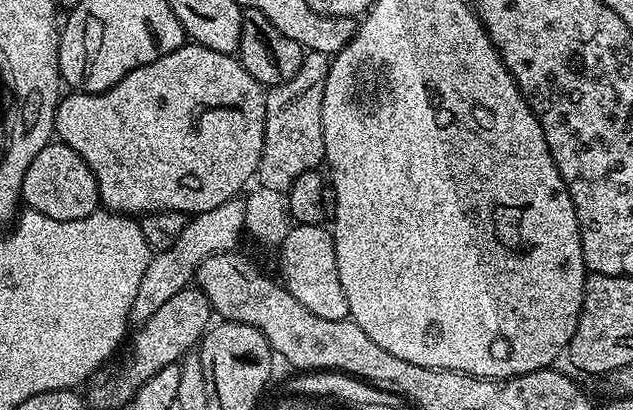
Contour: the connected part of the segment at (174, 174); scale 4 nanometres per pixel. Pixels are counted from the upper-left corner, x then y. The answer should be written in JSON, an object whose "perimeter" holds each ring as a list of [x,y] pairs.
{"perimeter":[[[184,43],[176,51],[148,63],[144,67],[136,67],[120,83],[116,83],[108,91],[103,93],[79,93],[70,91],[59,100],[58,110],[54,116],[54,131],[57,140],[63,145],[72,147],[84,163],[92,171],[92,175],[98,184],[99,202],[109,212],[123,215],[142,215],[159,213],[160,211],[180,211],[187,215],[212,211],[212,207],[220,207],[220,203],[228,203],[228,199],[239,196],[249,181],[255,180],[260,163],[260,155],[264,147],[264,123],[266,122],[266,94],[267,90],[259,81],[252,79],[248,71],[243,67],[237,56],[212,51],[203,45]]]}

